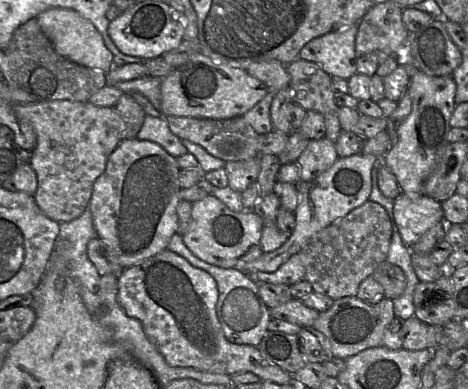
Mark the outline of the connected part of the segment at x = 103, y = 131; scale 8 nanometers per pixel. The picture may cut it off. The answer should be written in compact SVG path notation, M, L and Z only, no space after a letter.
M89 101L13 104L12 110L17 120L29 122L36 133L36 146L29 160L37 179L35 203L43 214L58 223L78 218L88 208L94 182L121 141L121 116L115 107L99 107Z

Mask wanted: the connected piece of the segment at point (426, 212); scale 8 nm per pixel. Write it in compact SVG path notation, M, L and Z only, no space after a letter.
M401 193L394 199L393 216L402 241L413 247L432 227L444 222L442 203L426 195Z

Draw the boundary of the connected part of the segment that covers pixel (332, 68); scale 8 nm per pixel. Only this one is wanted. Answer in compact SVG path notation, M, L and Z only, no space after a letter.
M357 23L317 37L300 51L299 58L315 62L332 77L348 80L357 73Z

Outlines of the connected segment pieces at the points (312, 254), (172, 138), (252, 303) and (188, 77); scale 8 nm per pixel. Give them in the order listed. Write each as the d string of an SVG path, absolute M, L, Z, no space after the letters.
M368 200L303 244L300 253L305 267L304 279L310 283L313 292L325 295L334 301L347 296L356 296L361 282L372 276L377 266L386 260L391 238L392 226L387 212L380 204Z
M146 114L143 125L137 134L137 139L157 143L177 159L188 151L183 146L181 139L171 132L166 118Z
M177 232L171 236L167 249L182 256L192 266L209 273L216 281L218 289L216 313L225 338L234 344L258 347L268 330L267 325L271 319L270 309L263 302L259 294L258 285L240 269L221 268L202 261L185 246L182 235L179 235Z
M199 52L176 68L161 82L161 108L164 116L180 116L207 119L228 119L243 116L269 92L268 86L259 79L249 75L246 70L219 64L210 57Z

